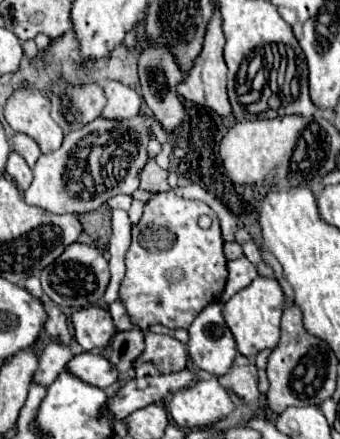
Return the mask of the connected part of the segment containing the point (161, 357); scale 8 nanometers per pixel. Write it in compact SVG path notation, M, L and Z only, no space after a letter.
M147 331L145 333L145 351L137 359L135 367L139 367L141 363L153 363L159 373L169 375L169 373L185 369L187 349L175 337L157 335L157 333Z

